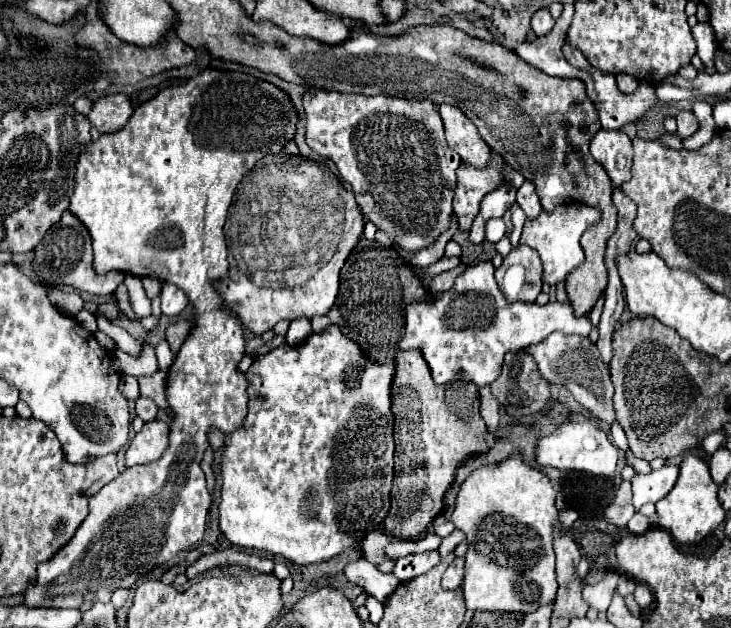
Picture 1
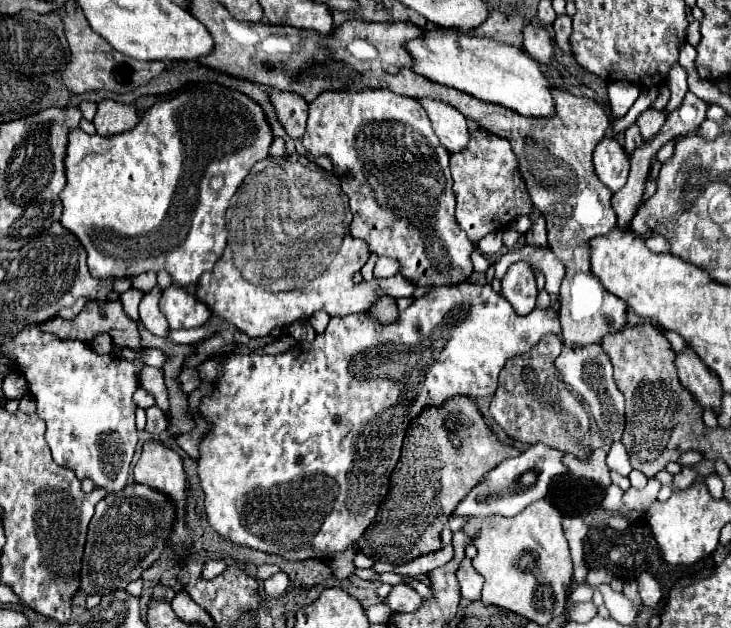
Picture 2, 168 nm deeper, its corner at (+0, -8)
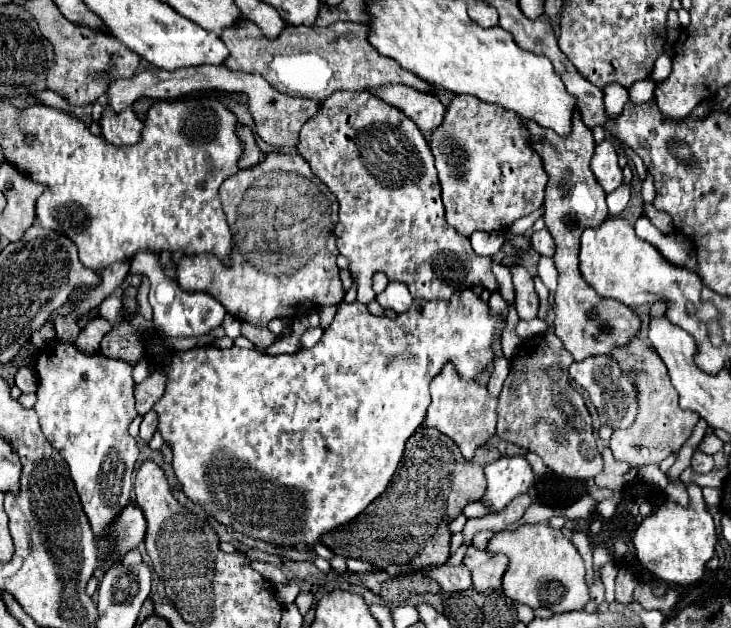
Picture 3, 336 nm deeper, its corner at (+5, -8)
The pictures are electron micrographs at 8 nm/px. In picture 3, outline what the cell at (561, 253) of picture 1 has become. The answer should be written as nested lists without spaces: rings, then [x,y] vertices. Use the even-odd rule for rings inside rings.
[[[541,256],[541,260],[539,260],[539,278],[543,280],[543,284],[547,288],[551,288],[549,292],[553,292],[557,288],[557,270],[555,270],[555,264],[553,264],[551,258]]]

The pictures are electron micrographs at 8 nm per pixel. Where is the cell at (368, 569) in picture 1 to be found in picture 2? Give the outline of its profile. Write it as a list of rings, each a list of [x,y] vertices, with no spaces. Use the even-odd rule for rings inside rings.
[[[396,584],[388,594],[388,606],[392,608],[392,612],[416,612],[422,606],[422,598],[414,588]]]

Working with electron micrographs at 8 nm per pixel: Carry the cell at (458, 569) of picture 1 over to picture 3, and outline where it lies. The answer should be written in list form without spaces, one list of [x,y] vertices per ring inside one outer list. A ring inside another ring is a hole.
[[[473,546],[467,548],[463,564],[471,572],[473,590],[487,592],[497,590],[501,586],[501,572],[505,570],[505,556],[489,556],[485,550],[477,550]]]

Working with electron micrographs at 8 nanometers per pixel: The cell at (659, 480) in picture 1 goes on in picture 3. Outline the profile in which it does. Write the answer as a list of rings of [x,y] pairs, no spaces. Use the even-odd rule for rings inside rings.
[[[695,452],[693,458],[691,458],[691,470],[695,474],[707,474],[713,470],[713,458],[709,454],[703,454],[703,452]]]

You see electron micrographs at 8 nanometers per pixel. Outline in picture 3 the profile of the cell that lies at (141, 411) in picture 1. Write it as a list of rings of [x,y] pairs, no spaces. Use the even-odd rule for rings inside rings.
[[[151,410],[151,412],[147,412],[145,416],[143,416],[143,422],[141,422],[141,440],[145,440],[145,442],[149,442],[151,440],[151,436],[153,436],[153,432],[157,430],[157,424],[159,424],[159,418],[157,418],[157,414]]]

